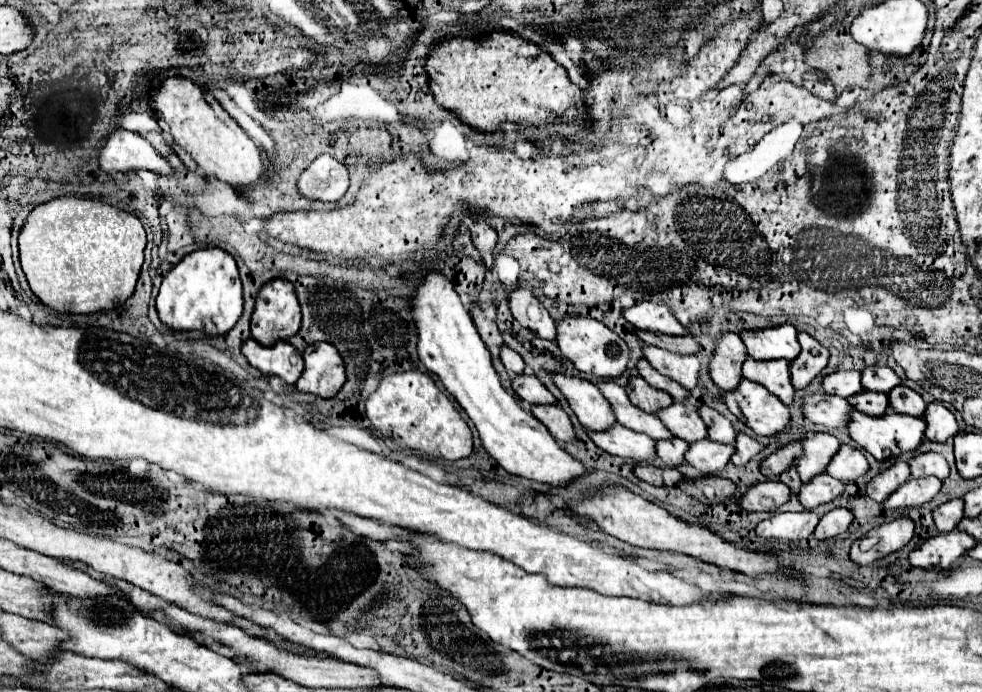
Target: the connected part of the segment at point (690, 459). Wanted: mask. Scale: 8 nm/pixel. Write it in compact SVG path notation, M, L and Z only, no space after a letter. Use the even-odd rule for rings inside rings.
M701 439L701 441L695 441L689 445L689 449L685 453L685 461L689 465L693 465L695 469L699 469L701 473L711 475L729 463L731 453L735 453L733 445L715 443L711 439Z

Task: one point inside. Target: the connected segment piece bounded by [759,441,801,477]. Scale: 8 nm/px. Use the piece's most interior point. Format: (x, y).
(781, 460)

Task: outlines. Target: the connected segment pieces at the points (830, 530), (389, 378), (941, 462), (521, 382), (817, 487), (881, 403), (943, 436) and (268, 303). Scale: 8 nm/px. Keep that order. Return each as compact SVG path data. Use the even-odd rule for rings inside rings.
M837 507L837 509L829 511L825 517L821 517L821 521L815 529L815 537L829 539L829 537L835 537L839 533L845 533L847 527L851 525L851 521L853 521L853 513L849 509Z
M403 371L385 375L375 393L371 393L365 401L365 407L371 425L401 447L449 461L469 457L473 451L473 435L469 425L461 419L453 403L443 391L437 389L427 373Z
M919 453L917 457L909 459L909 469L911 469L911 477L935 475L943 481L949 475L949 465L945 457L941 457L939 453Z
M521 373L521 375L515 375L513 379L511 379L511 387L513 387L513 391L521 397L521 399L525 399L527 403L531 403L531 405L539 405L539 403L557 403L555 401L555 397L545 389L545 385L535 377L535 375L525 375L525 373Z
M827 473L811 477L809 483L803 483L799 489L799 501L805 509L815 509L821 503L833 501L843 493L845 485Z
M863 391L859 395L853 395L849 399L849 405L853 405L853 409L859 409L861 413L867 413L867 415L883 415L889 409L887 395L873 393L873 391Z
M929 403L923 415L927 429L925 429L925 437L929 441L937 441L937 443L945 443L949 437L955 437L959 427L955 421L955 415L941 403Z
M273 279L265 283L255 299L251 315L251 337L263 345L287 341L301 327L301 307L291 281Z

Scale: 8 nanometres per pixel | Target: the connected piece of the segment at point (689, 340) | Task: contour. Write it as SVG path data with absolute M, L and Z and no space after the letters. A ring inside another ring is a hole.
M635 331L637 337L649 345L657 345L661 349L673 351L673 353L697 353L699 345L693 337L685 335L663 335L663 333L651 333L651 331Z

